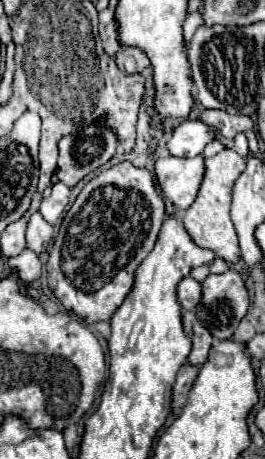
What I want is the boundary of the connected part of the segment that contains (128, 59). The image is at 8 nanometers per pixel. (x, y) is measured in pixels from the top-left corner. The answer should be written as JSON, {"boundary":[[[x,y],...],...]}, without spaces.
{"boundary":[[[123,45],[117,51],[115,61],[123,73],[141,73],[145,67],[149,67],[149,59],[139,47],[125,47]]]}

